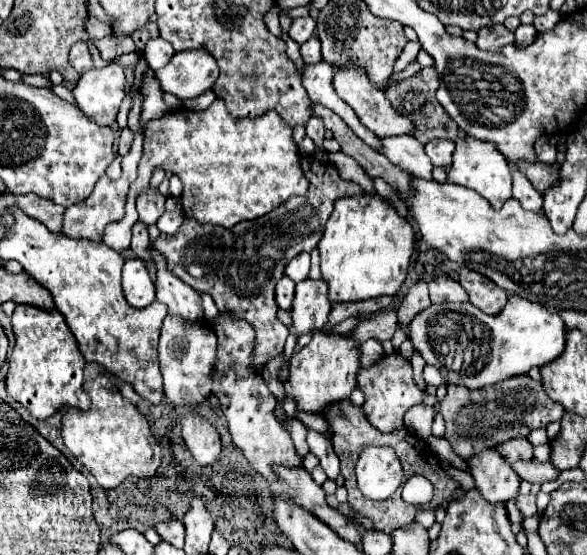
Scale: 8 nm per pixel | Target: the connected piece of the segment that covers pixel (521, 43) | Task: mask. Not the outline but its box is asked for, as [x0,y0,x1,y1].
[515,24,537,48]

